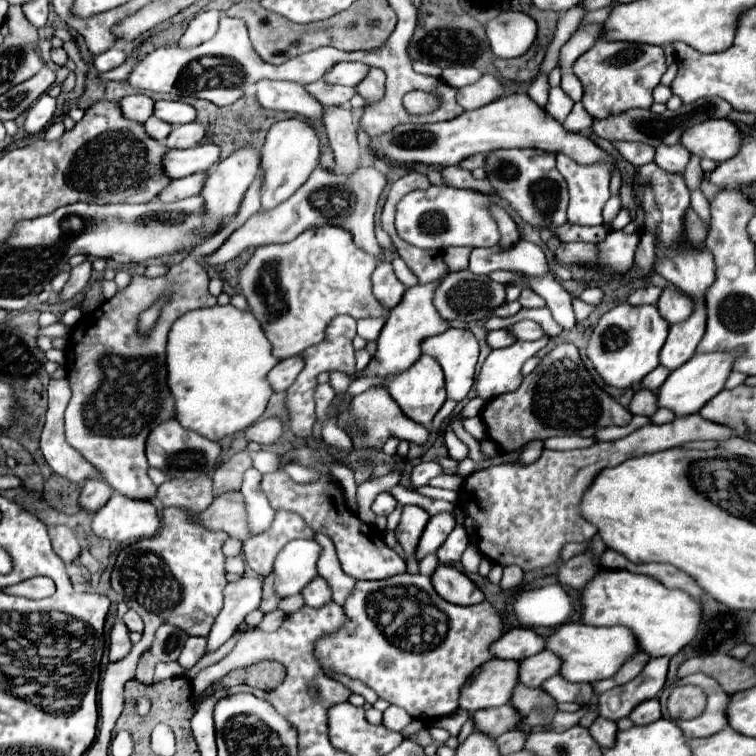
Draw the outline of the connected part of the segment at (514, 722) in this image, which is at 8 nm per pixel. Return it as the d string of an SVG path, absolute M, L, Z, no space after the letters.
M498 706L498 708L484 708L484 710L476 710L474 712L474 722L478 730L484 730L486 734L492 734L494 738L498 738L500 734L514 730L520 726L520 712L510 706Z

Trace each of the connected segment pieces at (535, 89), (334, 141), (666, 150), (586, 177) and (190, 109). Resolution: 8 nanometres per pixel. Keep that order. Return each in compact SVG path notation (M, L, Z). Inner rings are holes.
M538 74L536 80L534 80L534 84L532 84L530 90L528 90L528 96L530 96L540 108L546 108L546 102L548 102L548 90L550 90L548 78L544 78L542 74Z
M344 106L324 108L324 126L328 132L330 148L334 150L338 170L342 174L352 174L362 164L362 152L356 140L356 124L352 112Z
M658 144L654 150L656 150L654 162L656 162L662 170L668 170L668 172L684 172L684 170L686 170L690 152L688 152L682 144L674 144L674 146Z
M556 154L558 160L558 170L564 176L564 180L568 182L568 190L570 190L570 206L568 206L568 222L572 224L582 224L582 226L598 226L602 224L602 208L606 204L606 200L610 198L610 176L612 176L612 168L604 162L598 164L590 164L590 166L582 166L576 160L568 158L566 154Z
M158 100L154 106L154 116L168 124L188 124L196 120L196 108L180 100Z

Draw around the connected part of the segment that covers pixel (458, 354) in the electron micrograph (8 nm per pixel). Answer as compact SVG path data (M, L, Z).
M450 328L424 342L422 352L436 358L446 376L450 400L464 400L472 388L474 366L478 362L478 340L470 330Z

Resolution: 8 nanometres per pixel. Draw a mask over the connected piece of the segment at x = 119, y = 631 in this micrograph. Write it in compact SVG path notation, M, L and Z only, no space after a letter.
M116 618L116 624L110 636L110 662L122 660L130 650L132 650L132 642L128 638L128 628L120 618Z

